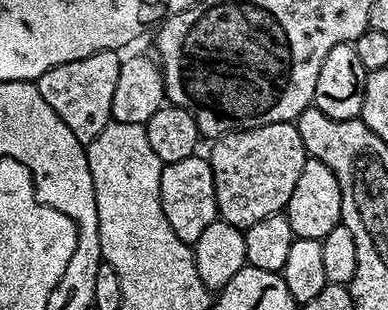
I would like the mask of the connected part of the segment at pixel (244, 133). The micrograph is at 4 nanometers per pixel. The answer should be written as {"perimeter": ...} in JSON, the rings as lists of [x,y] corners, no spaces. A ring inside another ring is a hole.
{"perimeter":[[[286,121],[243,129],[218,138],[212,145],[209,160],[220,220],[245,231],[286,208],[308,158],[298,124]]]}

